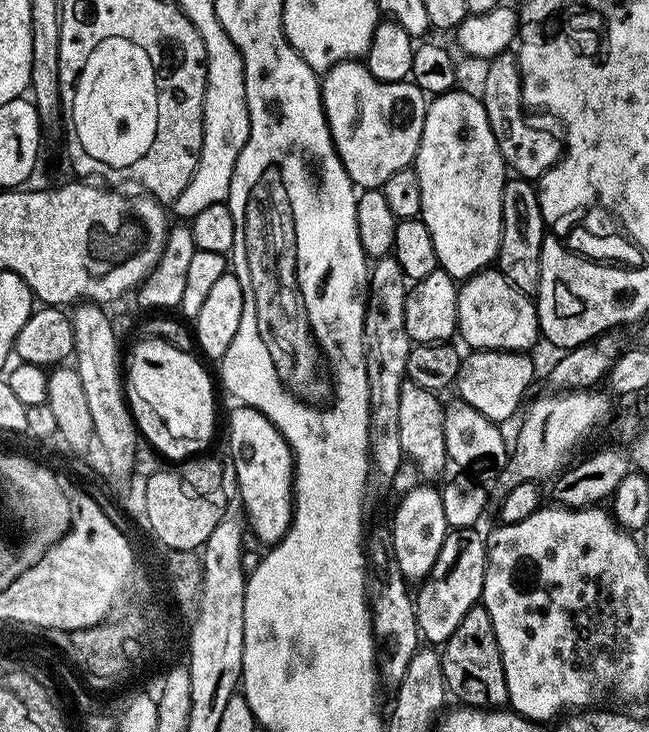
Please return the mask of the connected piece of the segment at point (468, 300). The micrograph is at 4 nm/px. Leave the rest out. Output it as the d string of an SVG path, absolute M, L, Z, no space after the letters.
M498 270L476 272L459 285L456 327L459 339L464 339L472 350L528 352L541 339L533 297L519 292Z

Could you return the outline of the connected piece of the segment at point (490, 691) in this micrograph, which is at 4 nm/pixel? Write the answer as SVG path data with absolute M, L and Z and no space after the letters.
M482 606L474 607L462 622L458 622L458 630L450 634L450 638L442 646L440 661L444 671L444 680L448 691L457 696L461 705L470 708L486 708L500 710L508 704L506 690L506 674L502 670L502 654L498 650L498 638L494 634L494 622L490 622L490 614Z

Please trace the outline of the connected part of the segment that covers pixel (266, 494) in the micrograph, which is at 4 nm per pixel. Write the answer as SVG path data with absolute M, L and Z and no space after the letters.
M236 406L228 416L227 459L236 471L238 500L244 503L247 527L264 543L279 544L292 525L294 461L284 435L258 410Z

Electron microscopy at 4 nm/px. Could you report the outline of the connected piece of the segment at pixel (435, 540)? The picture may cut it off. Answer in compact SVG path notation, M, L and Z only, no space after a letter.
M417 486L411 488L408 492L403 493L401 500L404 501L397 506L396 513L393 514L392 521L390 521L392 555L395 556L405 580L420 582L434 566L434 562L438 558L438 550L442 550L444 536L450 531L450 523L448 524L450 512L439 487Z

